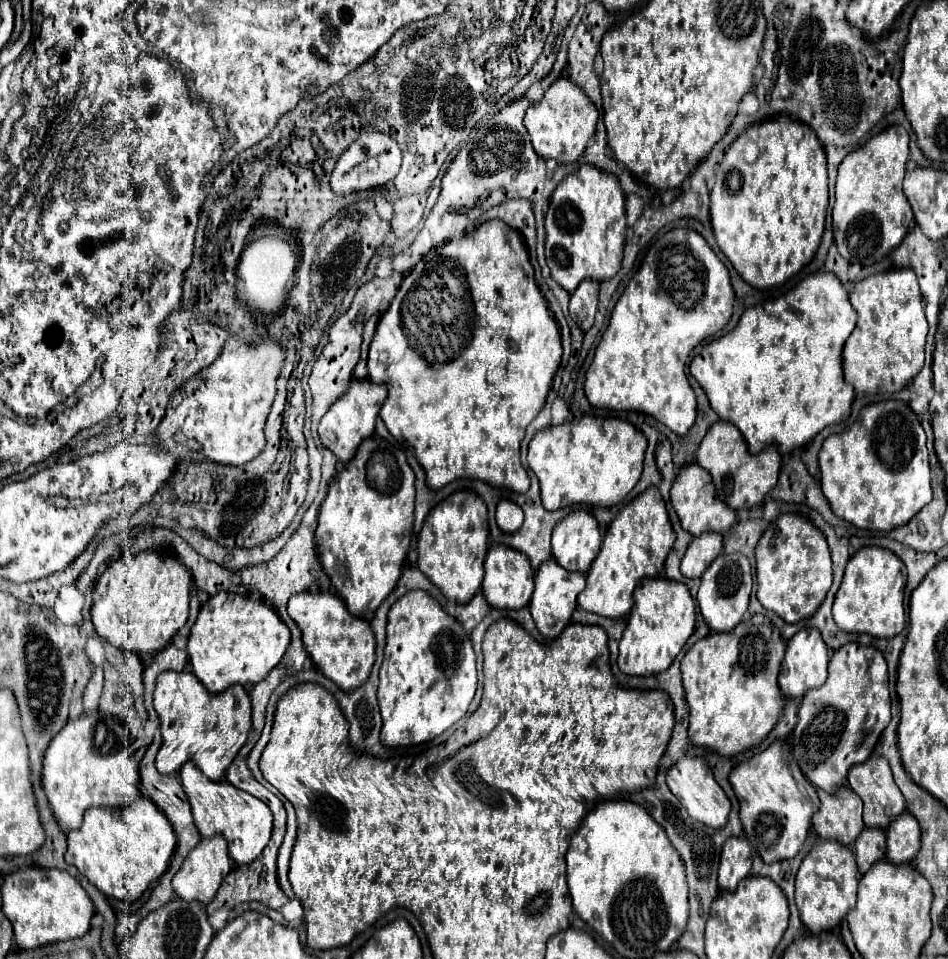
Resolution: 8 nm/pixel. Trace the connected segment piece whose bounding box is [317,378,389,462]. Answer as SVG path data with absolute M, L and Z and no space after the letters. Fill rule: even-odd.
M353 378L351 386L347 386L347 392L329 406L329 410L325 412L325 416L319 422L317 434L319 434L321 444L325 448L329 448L341 462L349 462L355 456L357 446L373 434L375 420L377 420L379 410L383 406L383 402L387 400L387 396L389 396L387 384L375 384L369 378L363 378L363 380Z

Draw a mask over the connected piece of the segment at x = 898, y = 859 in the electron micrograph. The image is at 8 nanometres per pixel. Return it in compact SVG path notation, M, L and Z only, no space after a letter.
M903 812L887 828L887 860L893 864L913 862L919 852L919 840L919 822L909 812Z

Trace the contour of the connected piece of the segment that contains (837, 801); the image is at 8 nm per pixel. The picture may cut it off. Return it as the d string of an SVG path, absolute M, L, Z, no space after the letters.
M839 786L833 794L817 788L817 794L821 798L821 808L813 816L815 832L827 840L853 844L863 830L861 798L849 786Z

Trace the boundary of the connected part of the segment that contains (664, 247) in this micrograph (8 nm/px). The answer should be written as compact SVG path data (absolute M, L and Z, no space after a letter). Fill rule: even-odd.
M675 228L661 236L643 258L639 272L629 280L621 294L607 330L595 350L595 358L585 374L587 400L597 408L637 410L653 416L669 430L685 436L695 424L697 400L685 376L685 364L691 350L705 338L719 332L733 314L733 288L729 270L695 230Z

